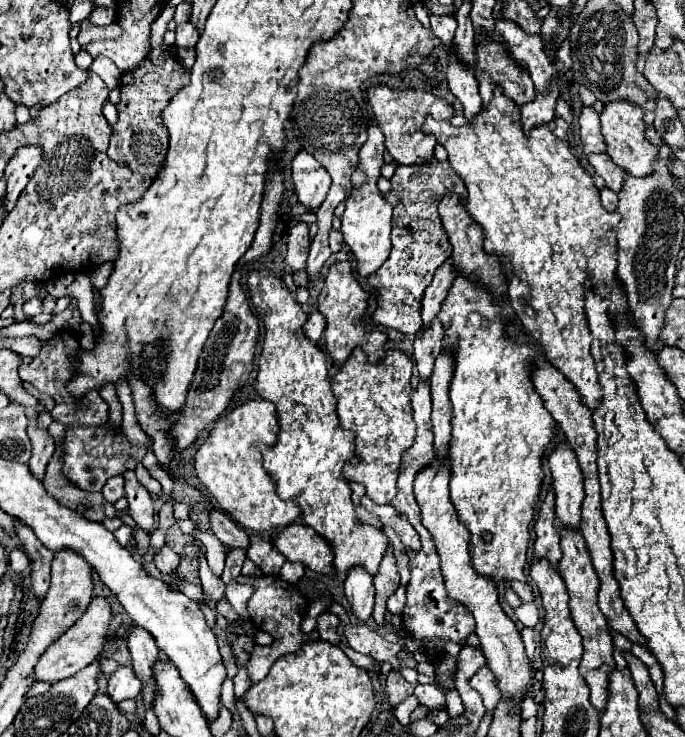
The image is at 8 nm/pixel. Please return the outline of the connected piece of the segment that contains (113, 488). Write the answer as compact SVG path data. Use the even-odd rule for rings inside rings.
M115 476L111 480L107 480L107 484L103 486L103 496L107 502L115 502L123 496L123 476Z

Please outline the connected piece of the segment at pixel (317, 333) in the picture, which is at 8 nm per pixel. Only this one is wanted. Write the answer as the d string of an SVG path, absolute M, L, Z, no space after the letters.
M313 312L313 314L307 318L305 326L303 326L305 336L307 336L311 342L319 342L323 330L325 330L325 316L323 316L321 312Z

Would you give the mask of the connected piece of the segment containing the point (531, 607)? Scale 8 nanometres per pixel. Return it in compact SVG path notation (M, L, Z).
M523 602L521 606L515 608L515 616L525 624L525 626L535 626L537 620L539 620L539 612L537 612L537 606L535 602Z

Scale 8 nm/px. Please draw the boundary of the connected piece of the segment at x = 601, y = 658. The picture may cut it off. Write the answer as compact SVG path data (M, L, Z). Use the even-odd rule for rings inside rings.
M561 528L561 552L563 552L563 558L559 562L559 574L569 590L571 618L575 622L575 628L583 636L583 658L581 658L579 672L591 690L593 708L597 708L597 712L603 714L603 706L607 706L607 682L609 682L609 674L615 668L615 660L613 660L613 640L609 634L609 626L607 626L603 612L597 606L599 578L593 570L593 564L591 564L581 532Z

